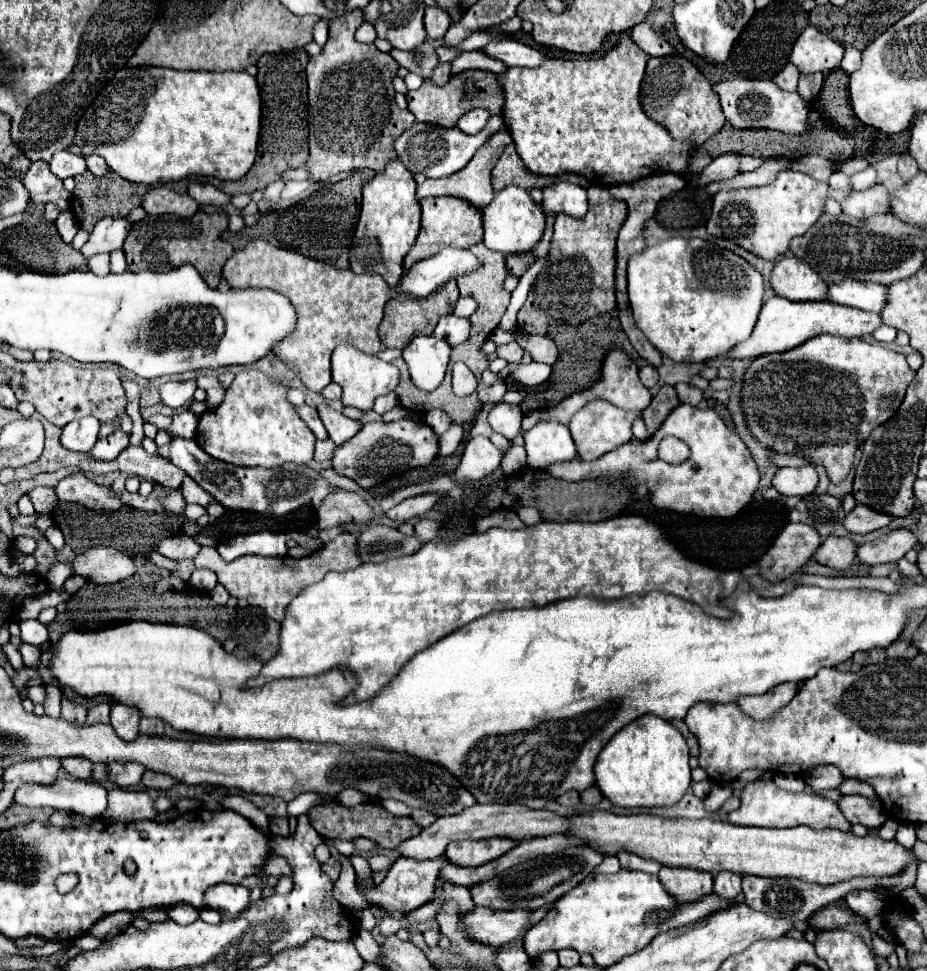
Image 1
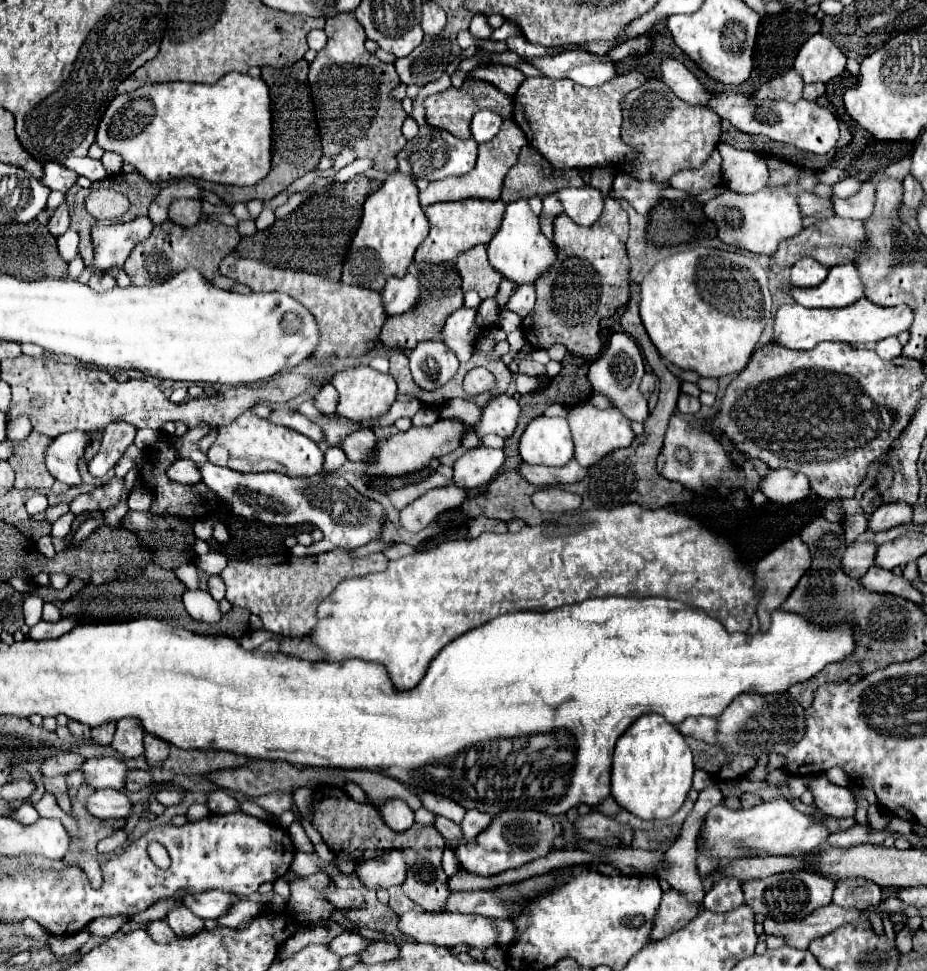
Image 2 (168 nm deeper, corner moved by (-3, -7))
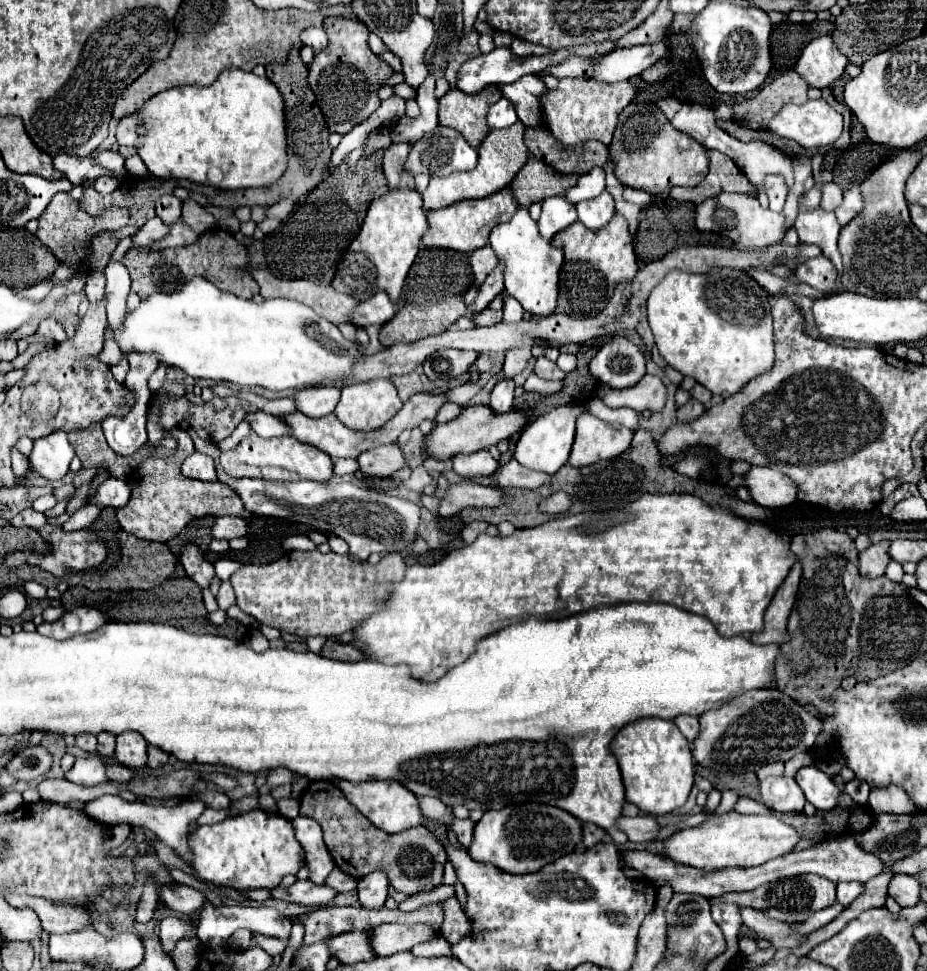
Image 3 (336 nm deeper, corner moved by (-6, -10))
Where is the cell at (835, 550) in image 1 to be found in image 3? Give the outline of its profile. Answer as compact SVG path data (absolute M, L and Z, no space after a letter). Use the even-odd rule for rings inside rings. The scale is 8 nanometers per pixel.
M884 540L884 542L878 542L878 544L868 546L864 552L858 554L858 570L860 570L860 574L864 578L884 576L886 564L890 562L888 546L890 546L890 542Z

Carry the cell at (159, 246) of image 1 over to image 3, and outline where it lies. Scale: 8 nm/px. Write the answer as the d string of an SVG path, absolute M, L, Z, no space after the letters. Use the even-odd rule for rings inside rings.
M204 232L196 244L182 248L166 248L160 252L130 250L126 252L122 264L130 270L132 290L140 298L148 298L154 292L176 292L180 290L180 282L188 282L192 276L202 276L222 292L232 292L242 298L252 298L254 294L258 294L258 284L254 282L254 278L238 270L240 266L248 264L246 246L228 232Z

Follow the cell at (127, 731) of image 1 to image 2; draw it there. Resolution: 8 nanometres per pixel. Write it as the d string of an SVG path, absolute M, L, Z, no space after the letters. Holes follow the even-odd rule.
M127 717L121 719L117 723L117 731L115 731L115 739L111 743L111 747L125 759L133 759L143 755L143 727L139 723L139 719Z

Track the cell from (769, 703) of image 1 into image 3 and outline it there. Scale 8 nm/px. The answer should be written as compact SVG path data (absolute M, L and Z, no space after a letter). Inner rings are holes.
M750 690L726 702L726 706L710 710L700 716L700 736L692 746L694 762L718 772L734 772L734 774L756 772L764 764L776 760L786 762L798 752L810 752L810 748L814 746L814 738L818 736L820 730L822 730L822 720L804 710L796 700L782 694L780 690Z

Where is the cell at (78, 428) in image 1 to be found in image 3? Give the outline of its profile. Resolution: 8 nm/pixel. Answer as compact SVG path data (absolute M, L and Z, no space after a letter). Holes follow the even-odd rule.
M54 432L46 438L34 440L34 450L28 460L40 476L48 480L60 480L68 474L74 456L76 452L74 446L70 446L66 432Z

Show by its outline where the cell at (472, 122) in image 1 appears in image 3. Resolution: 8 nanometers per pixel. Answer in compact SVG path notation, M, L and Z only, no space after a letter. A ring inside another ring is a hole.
M500 98L498 104L490 106L486 120L488 120L488 128L500 130L500 128L508 128L508 126L512 126L512 124L518 120L518 116L516 116L514 106L512 106L506 98Z

